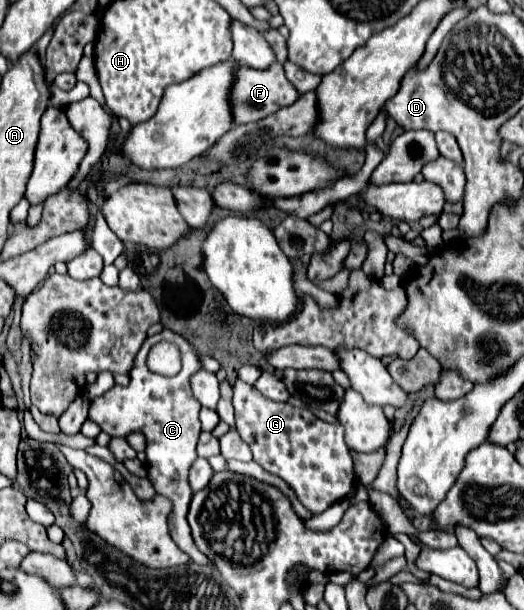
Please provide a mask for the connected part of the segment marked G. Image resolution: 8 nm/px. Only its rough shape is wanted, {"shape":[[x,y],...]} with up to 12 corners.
{"shape":[[239,378],[253,460],[321,514],[357,486],[341,424]]}

